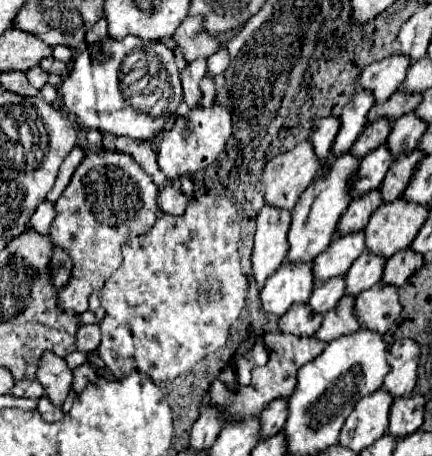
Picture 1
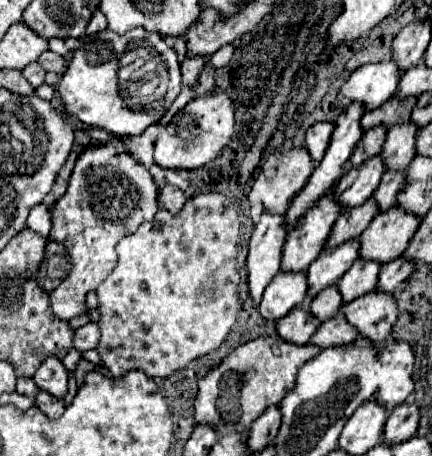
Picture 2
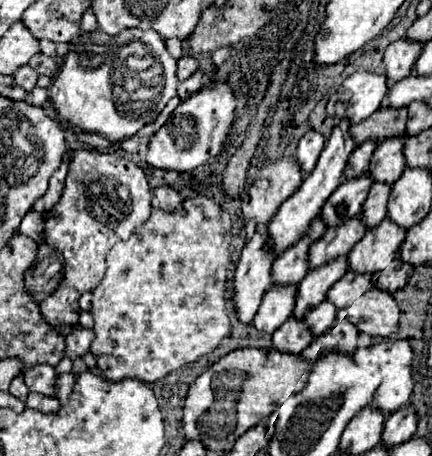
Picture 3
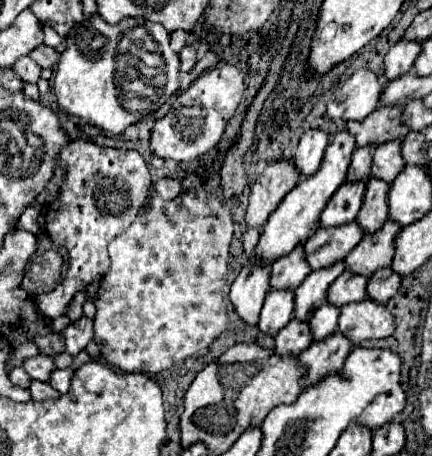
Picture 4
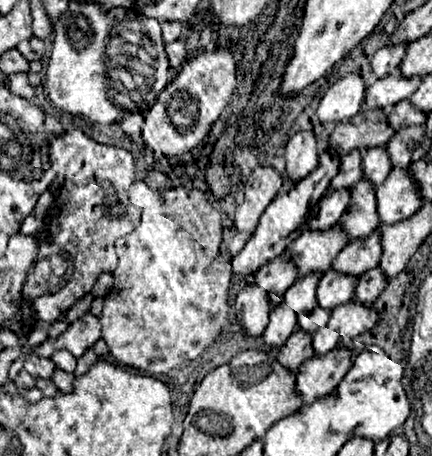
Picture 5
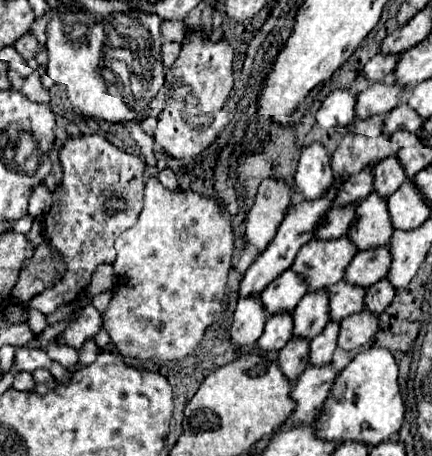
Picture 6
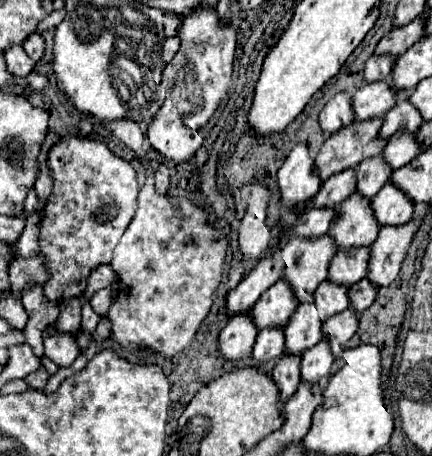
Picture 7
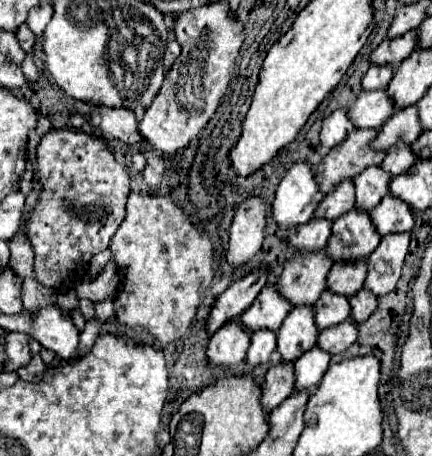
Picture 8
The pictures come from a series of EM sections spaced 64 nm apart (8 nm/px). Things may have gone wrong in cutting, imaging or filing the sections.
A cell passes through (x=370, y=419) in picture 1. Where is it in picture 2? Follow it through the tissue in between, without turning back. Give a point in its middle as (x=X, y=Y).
(x=362, y=432)

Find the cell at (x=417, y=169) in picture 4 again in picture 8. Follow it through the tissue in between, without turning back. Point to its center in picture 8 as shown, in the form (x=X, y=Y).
(x=393, y=215)

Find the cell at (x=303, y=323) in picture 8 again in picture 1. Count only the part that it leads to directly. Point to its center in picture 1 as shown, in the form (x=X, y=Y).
(x=336, y=261)

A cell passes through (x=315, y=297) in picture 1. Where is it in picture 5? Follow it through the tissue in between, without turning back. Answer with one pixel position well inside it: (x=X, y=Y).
(x=326, y=337)

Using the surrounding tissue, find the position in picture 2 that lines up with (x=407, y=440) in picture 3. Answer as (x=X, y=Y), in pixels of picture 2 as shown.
(x=403, y=446)

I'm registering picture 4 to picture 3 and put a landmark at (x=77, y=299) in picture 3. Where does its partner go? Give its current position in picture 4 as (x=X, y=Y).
(x=81, y=293)

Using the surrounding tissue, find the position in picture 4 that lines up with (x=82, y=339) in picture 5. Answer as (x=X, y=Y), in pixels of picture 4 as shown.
(x=75, y=336)

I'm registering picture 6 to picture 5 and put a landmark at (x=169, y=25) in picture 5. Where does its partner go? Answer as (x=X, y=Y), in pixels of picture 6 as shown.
(x=168, y=27)

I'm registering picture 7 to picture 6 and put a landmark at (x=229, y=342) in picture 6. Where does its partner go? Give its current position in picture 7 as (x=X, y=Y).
(x=225, y=346)

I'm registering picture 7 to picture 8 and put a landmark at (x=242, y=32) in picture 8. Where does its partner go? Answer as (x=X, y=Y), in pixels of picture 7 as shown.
(x=238, y=27)

